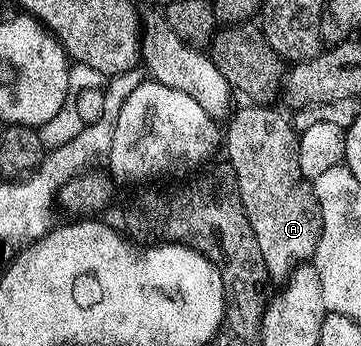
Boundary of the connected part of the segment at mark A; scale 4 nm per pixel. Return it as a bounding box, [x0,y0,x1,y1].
[223,103,321,282]

